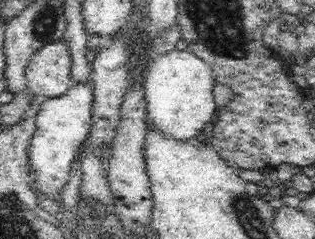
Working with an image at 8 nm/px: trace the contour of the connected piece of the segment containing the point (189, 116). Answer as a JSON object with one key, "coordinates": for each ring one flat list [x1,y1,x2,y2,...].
{"coordinates":[[173,49,154,56,147,63,147,68,143,87,148,117,153,126,177,141,194,140,195,135,202,133,205,125,211,121,211,116,218,110,212,94,217,81,210,65,188,49]]}

